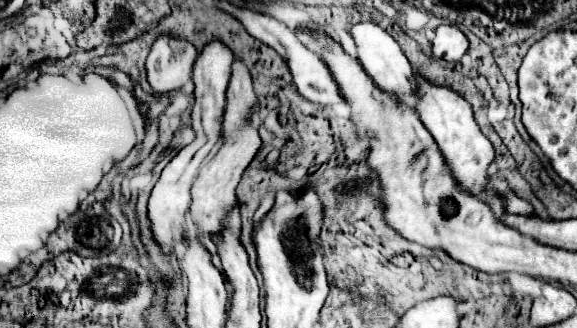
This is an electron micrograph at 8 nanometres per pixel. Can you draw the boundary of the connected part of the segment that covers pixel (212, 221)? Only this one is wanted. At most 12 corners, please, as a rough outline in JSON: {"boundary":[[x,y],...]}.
{"boundary":[[238,59],[226,97],[224,137],[192,187],[196,237],[212,237],[236,207],[236,185],[262,145],[258,99]]}

